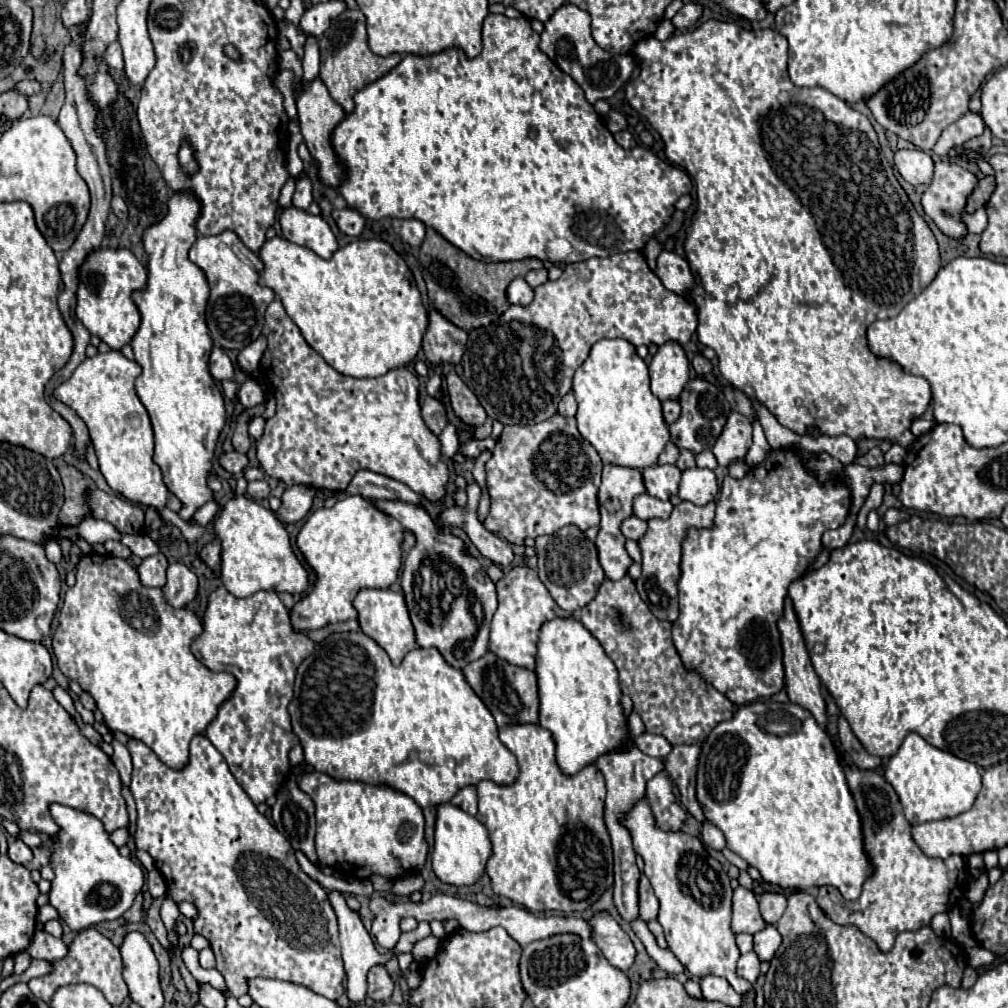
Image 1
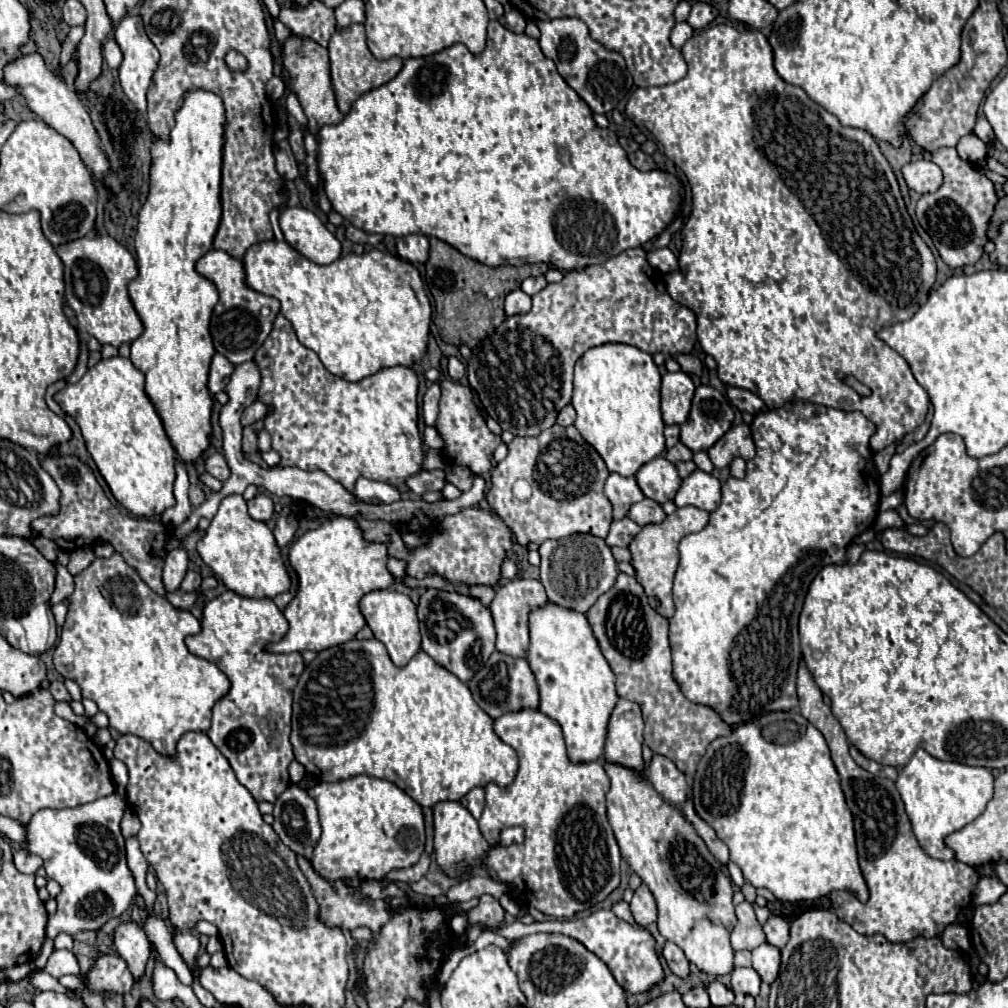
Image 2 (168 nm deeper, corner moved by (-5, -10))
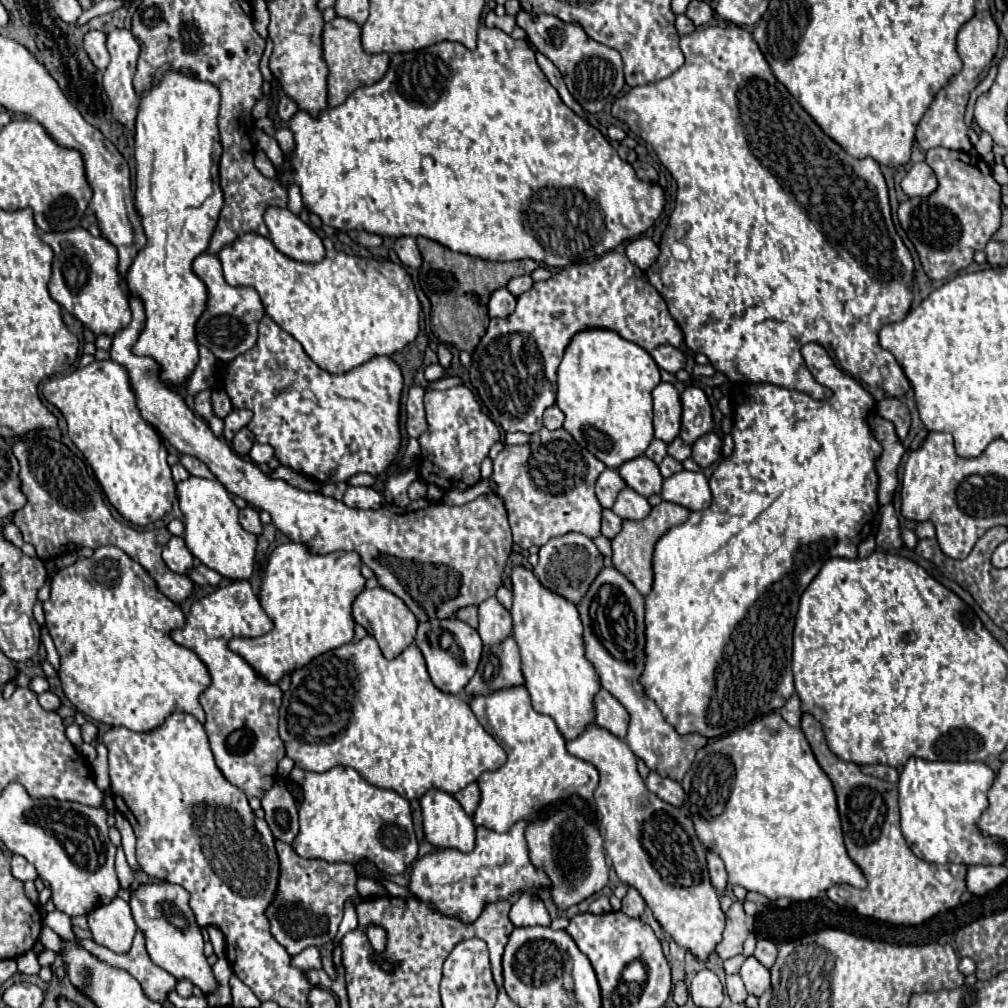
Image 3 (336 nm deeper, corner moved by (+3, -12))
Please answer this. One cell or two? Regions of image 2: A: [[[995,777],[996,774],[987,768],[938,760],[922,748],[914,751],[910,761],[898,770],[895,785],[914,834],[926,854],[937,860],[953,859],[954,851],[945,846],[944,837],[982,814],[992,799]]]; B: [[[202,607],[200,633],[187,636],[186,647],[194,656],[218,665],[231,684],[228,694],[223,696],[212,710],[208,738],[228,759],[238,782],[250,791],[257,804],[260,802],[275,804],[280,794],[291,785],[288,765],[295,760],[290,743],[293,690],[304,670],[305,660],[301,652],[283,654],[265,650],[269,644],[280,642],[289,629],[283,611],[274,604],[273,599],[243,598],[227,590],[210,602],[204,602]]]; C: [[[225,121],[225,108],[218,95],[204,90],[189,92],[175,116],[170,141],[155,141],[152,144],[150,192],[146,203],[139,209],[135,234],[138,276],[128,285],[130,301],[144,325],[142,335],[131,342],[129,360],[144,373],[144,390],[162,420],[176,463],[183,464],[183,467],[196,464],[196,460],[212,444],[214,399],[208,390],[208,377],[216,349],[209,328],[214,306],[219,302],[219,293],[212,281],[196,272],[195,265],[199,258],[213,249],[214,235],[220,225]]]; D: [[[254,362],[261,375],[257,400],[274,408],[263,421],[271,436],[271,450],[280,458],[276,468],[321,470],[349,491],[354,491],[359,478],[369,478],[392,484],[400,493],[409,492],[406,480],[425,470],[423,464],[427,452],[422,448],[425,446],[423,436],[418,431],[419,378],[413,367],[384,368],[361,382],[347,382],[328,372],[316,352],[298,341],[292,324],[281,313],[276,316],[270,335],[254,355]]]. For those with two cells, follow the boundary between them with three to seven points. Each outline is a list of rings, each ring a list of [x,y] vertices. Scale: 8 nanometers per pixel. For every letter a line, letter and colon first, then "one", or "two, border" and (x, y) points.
A: one
B: one
C: one
D: one

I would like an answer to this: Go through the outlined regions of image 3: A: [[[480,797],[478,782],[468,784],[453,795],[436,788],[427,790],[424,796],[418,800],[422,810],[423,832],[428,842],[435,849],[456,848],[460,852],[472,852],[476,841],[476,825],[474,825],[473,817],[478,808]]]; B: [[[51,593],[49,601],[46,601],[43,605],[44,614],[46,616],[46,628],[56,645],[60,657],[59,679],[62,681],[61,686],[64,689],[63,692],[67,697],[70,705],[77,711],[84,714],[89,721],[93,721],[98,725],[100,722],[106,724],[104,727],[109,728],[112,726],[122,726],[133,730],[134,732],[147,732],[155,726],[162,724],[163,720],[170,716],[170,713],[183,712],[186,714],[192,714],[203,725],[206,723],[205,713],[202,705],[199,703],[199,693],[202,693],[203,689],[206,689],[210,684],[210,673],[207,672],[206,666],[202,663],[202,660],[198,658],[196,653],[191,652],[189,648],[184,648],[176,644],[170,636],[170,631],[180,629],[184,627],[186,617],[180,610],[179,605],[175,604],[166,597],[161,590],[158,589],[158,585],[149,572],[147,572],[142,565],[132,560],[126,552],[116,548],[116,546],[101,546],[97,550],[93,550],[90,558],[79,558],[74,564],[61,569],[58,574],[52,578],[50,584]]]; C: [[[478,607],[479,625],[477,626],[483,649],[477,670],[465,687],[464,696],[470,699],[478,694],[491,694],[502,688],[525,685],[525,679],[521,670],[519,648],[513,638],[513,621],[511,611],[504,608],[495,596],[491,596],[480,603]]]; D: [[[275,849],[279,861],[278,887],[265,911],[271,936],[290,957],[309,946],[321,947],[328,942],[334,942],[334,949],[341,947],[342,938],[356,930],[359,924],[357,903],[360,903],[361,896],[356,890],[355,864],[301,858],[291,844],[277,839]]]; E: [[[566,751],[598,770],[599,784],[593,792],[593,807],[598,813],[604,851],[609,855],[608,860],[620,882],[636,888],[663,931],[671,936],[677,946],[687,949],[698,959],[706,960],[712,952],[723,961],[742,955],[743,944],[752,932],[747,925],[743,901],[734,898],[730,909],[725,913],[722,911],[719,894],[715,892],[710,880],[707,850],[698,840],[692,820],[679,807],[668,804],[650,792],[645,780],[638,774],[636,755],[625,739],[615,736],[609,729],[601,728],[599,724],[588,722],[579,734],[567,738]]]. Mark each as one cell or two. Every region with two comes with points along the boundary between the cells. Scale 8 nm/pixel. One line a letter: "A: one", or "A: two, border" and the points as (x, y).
A: two, border (453, 794), (453, 797), (461, 807), (472, 817)
B: one
C: two, border (511, 635), (508, 635), (496, 644), (483, 645)
D: two, border (356, 903), (351, 897), (344, 903), (341, 922), (332, 939), (333, 941)
E: two, border (725, 913), (722, 937), (715, 945), (714, 952)

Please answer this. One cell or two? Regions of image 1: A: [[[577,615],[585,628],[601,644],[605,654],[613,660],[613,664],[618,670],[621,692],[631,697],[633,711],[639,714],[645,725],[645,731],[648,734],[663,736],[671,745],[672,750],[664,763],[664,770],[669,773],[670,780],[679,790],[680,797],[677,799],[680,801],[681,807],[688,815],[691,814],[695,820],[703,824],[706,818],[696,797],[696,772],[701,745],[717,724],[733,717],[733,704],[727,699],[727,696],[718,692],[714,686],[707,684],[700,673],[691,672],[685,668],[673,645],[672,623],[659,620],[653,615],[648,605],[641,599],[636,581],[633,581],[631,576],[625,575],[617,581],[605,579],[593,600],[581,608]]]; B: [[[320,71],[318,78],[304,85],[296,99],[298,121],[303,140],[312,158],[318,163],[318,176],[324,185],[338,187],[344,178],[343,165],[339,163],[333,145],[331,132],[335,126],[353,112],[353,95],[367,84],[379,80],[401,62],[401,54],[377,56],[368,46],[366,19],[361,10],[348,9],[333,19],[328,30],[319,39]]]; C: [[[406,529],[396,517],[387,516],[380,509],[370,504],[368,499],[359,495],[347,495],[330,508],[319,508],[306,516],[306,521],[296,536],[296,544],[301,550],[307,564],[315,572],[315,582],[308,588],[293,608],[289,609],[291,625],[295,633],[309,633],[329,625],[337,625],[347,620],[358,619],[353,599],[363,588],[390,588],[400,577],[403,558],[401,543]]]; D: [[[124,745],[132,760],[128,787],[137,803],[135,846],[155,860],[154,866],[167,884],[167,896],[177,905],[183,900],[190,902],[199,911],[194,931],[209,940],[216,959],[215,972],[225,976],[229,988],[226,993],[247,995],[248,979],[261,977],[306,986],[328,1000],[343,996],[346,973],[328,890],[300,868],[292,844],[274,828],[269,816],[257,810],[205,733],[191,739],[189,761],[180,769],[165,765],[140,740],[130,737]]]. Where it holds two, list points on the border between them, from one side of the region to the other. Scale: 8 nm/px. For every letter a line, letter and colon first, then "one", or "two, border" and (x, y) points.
A: two, border (700, 745), (692, 743), (679, 744), (672, 747)
B: two, border (319, 76), (332, 99), (346, 114)
C: one
D: one

